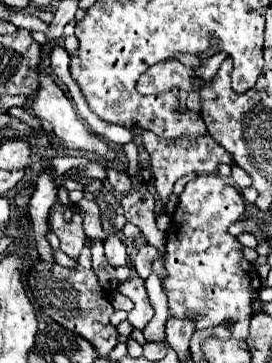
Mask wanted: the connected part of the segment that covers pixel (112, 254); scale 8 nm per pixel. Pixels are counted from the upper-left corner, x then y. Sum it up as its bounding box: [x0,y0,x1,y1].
[101,216,127,268]

